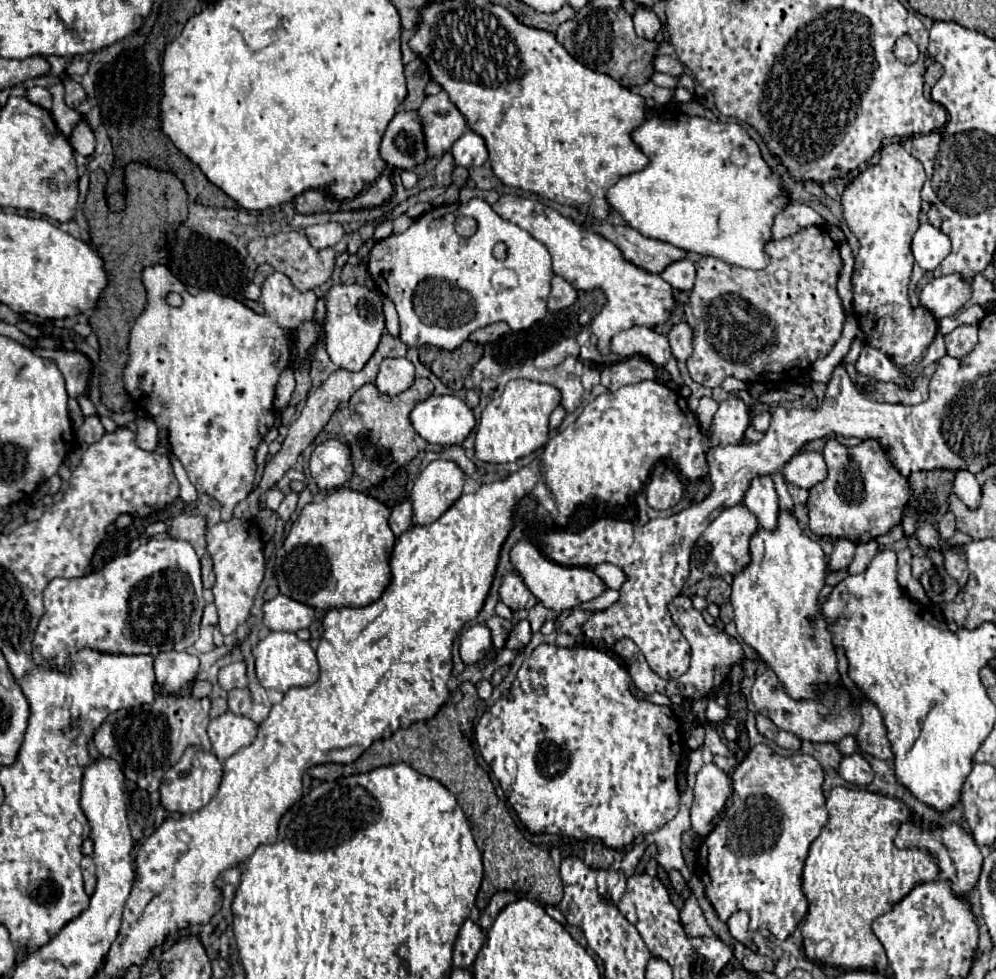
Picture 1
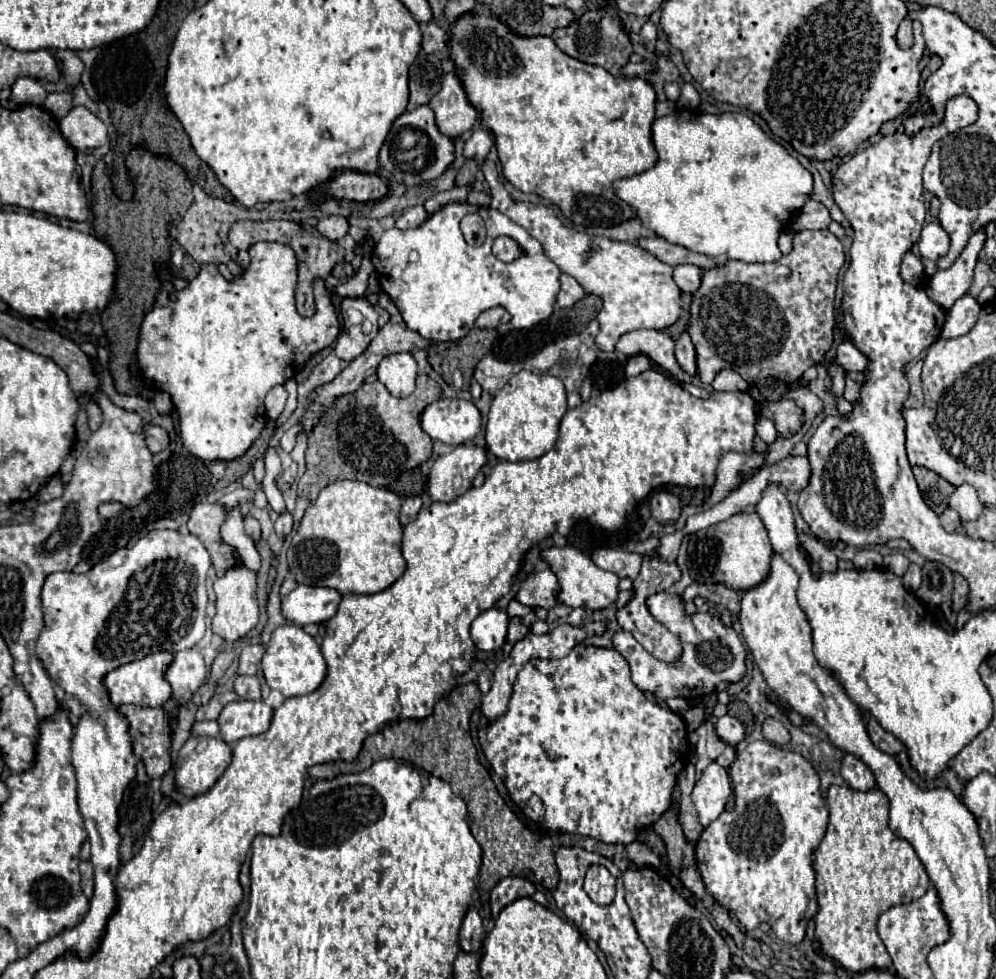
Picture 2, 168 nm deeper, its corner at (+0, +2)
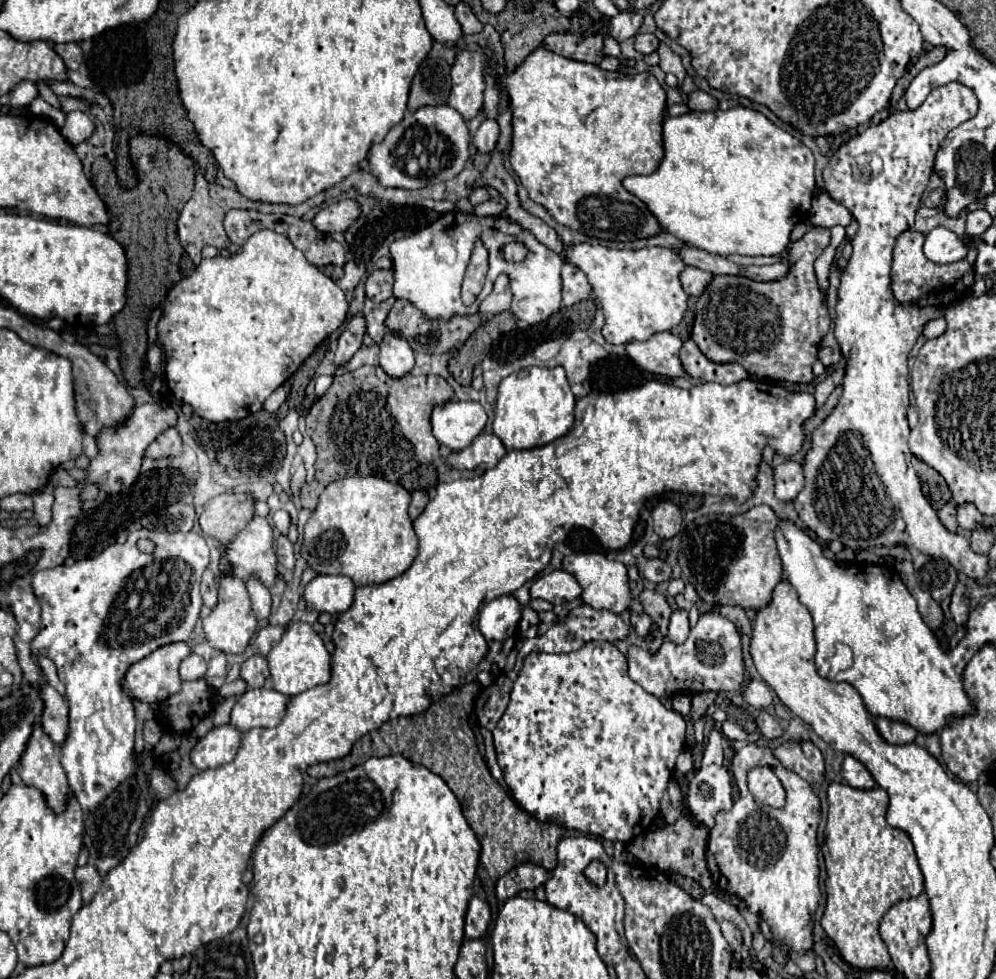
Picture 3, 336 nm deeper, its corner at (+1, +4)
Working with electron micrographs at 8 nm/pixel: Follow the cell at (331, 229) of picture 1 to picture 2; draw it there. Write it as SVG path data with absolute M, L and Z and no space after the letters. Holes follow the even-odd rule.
M326 216L318 222L316 226L320 230L320 234L324 234L326 238L332 240L340 240L342 236L348 234L348 220L344 216Z

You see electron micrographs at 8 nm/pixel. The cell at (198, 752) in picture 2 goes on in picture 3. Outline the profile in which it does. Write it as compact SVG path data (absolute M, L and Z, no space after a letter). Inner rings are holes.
M229 724L213 728L191 750L191 754L189 754L191 764L197 770L219 768L219 764L227 764L235 758L235 752L239 748L239 740L241 740L241 732Z

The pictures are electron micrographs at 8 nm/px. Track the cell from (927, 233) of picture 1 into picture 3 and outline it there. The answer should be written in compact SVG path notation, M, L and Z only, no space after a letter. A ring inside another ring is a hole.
M933 228L927 236L925 236L925 244L923 244L923 252L931 262L937 264L951 264L957 262L961 258L967 256L967 246L963 244L963 240L959 240L951 230L947 228Z

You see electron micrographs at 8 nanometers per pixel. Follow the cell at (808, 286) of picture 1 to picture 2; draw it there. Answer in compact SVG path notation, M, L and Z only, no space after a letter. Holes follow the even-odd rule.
M802 230L794 238L794 250L776 262L746 264L742 260L728 260L716 270L706 270L702 286L694 294L690 306L692 318L688 326L688 334L696 348L700 380L710 384L720 370L732 368L748 384L756 386L798 382L810 366L824 360L824 354L834 342L834 290L842 264L842 244L830 230ZM728 348L734 348L736 354L728 354Z

